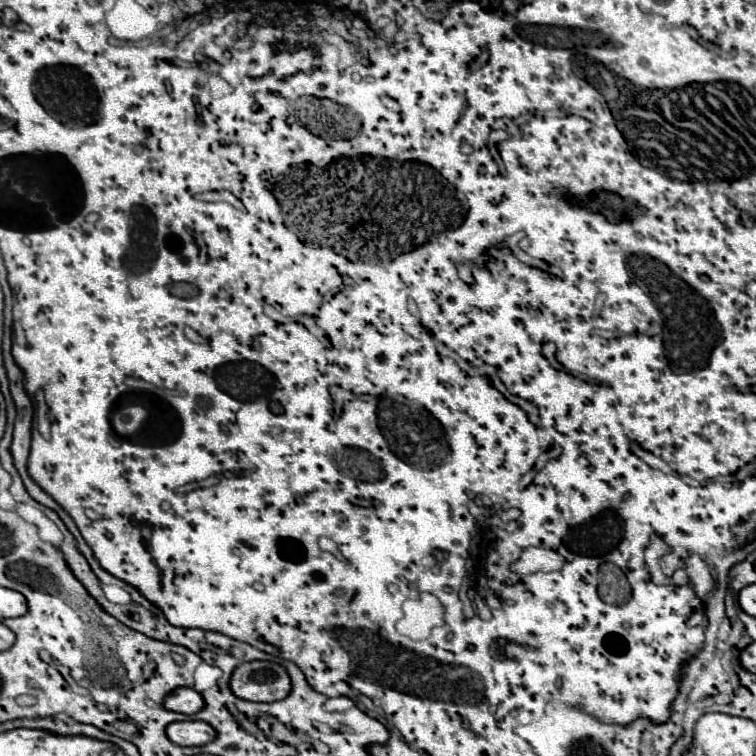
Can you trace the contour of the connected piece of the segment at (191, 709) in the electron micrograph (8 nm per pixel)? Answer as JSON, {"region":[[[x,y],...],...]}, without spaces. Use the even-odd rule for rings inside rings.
{"region":[[[178,687],[176,691],[172,691],[166,699],[164,699],[164,707],[176,713],[184,713],[184,715],[194,715],[202,709],[204,705],[204,697],[190,689],[190,687]]]}

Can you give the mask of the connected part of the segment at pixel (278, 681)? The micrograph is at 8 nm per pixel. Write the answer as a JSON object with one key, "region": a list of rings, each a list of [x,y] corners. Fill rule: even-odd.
{"region":[[[274,661],[244,663],[232,673],[230,679],[230,689],[234,695],[246,701],[280,701],[290,695],[290,687],[290,675]]]}

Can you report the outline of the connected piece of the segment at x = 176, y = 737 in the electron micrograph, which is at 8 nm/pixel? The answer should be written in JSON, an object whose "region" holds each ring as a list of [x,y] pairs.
{"region":[[[178,721],[166,727],[168,737],[176,745],[206,745],[216,739],[216,729],[204,721]]]}

